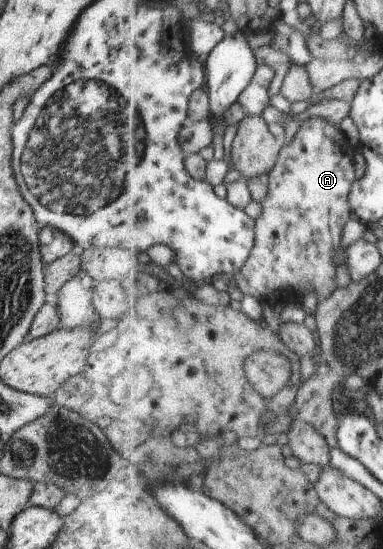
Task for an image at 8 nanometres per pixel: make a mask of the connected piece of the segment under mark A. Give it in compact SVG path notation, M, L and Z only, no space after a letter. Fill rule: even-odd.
M317 117L303 122L294 140L287 146L283 145L278 164L270 173L269 195L263 203L264 215L255 221L256 246L249 261L234 277L241 291L261 301L268 301L272 294L281 297L283 291L295 291L304 298L312 292L323 301L338 290L338 256L349 249L344 243L344 233L354 217L350 197L358 181L358 150L359 146L351 144L339 126Z

